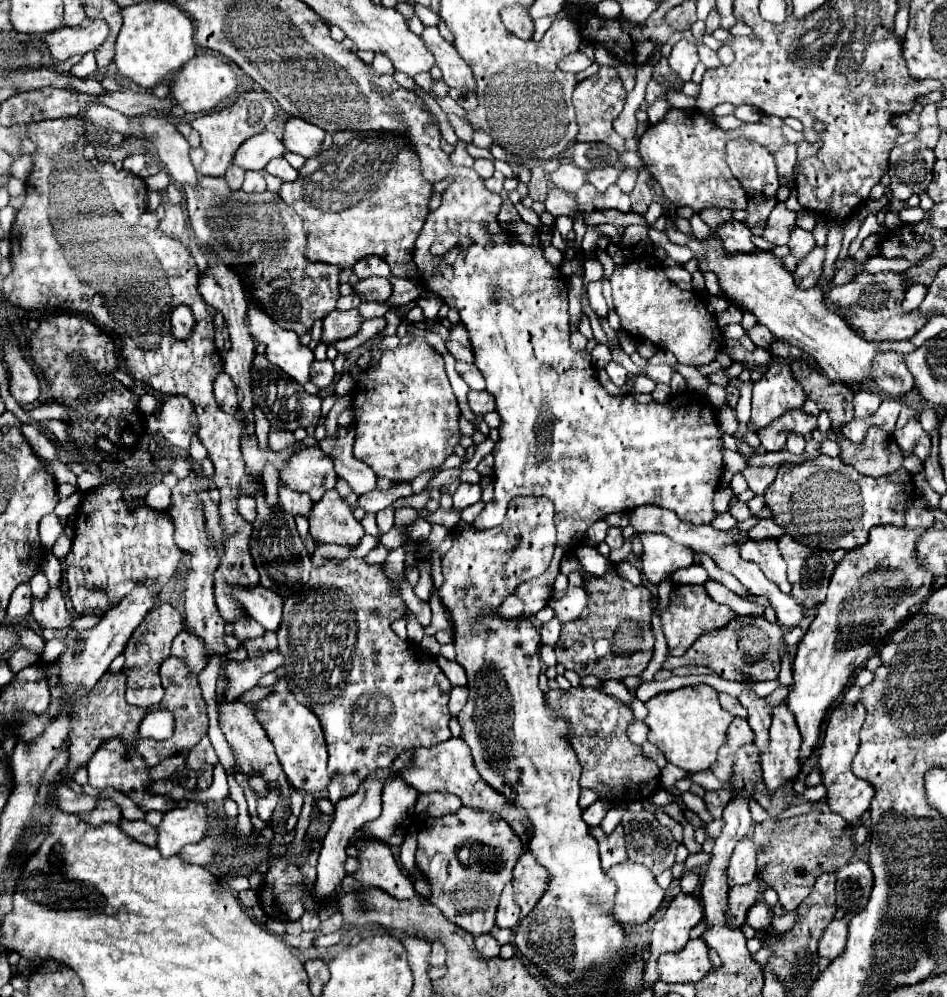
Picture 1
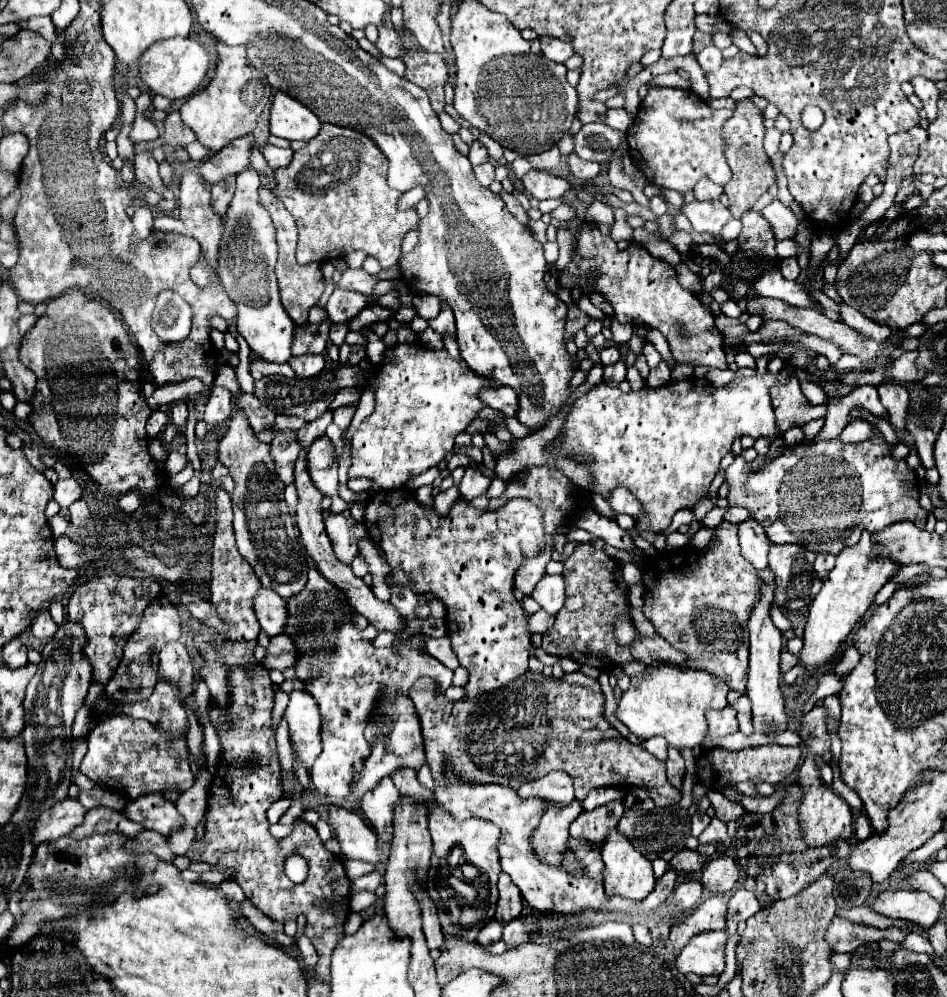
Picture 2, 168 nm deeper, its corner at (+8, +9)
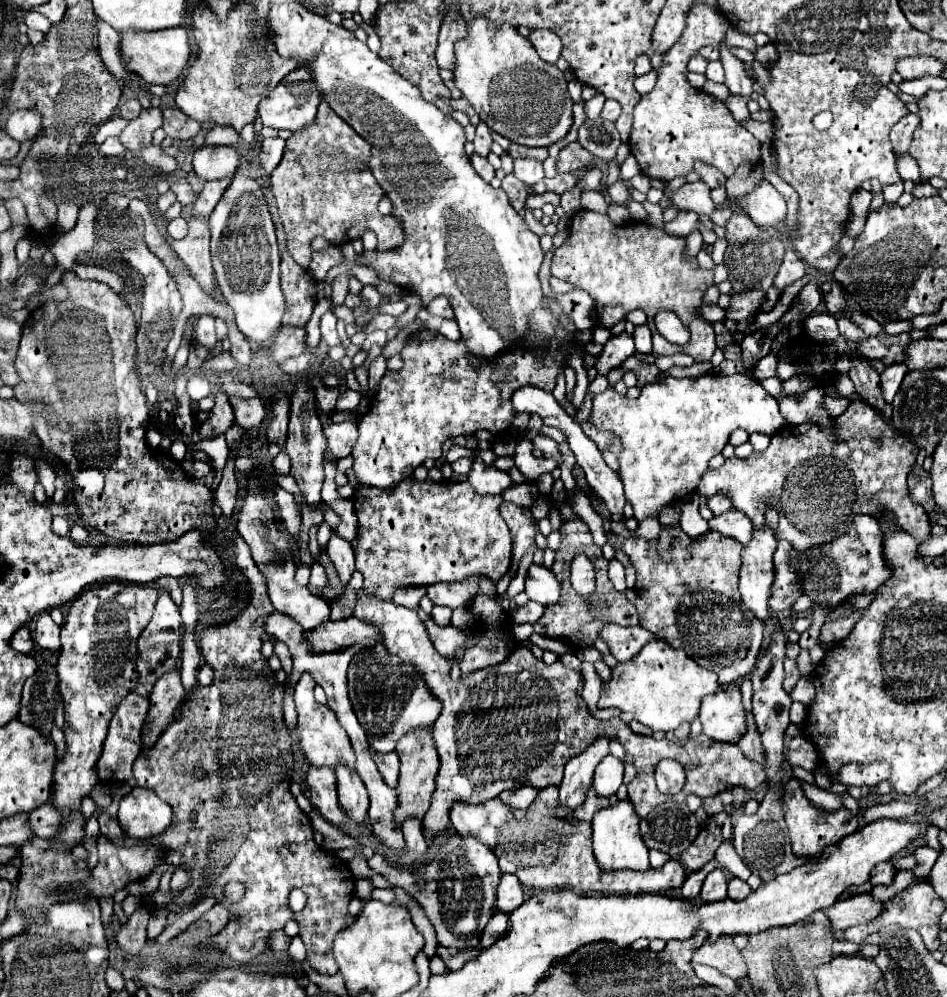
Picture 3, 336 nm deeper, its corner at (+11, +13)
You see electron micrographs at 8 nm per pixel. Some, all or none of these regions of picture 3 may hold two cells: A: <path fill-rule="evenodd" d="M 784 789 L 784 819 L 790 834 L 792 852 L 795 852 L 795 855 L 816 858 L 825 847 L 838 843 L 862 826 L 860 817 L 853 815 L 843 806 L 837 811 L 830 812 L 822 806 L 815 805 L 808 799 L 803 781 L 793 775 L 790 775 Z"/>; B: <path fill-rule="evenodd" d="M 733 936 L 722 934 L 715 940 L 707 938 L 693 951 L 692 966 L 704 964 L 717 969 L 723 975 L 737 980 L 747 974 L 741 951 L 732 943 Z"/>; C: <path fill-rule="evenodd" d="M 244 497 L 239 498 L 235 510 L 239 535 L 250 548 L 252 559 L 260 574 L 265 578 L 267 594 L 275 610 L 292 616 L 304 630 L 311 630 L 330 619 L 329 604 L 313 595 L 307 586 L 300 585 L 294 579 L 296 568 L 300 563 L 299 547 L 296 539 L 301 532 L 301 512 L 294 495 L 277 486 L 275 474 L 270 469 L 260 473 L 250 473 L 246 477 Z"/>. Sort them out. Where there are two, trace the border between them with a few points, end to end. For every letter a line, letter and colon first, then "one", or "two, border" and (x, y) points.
A: one
B: one
C: two, border (277, 486), (273, 491), (273, 500), (278, 507), (278, 518), (287, 532), (295, 539)

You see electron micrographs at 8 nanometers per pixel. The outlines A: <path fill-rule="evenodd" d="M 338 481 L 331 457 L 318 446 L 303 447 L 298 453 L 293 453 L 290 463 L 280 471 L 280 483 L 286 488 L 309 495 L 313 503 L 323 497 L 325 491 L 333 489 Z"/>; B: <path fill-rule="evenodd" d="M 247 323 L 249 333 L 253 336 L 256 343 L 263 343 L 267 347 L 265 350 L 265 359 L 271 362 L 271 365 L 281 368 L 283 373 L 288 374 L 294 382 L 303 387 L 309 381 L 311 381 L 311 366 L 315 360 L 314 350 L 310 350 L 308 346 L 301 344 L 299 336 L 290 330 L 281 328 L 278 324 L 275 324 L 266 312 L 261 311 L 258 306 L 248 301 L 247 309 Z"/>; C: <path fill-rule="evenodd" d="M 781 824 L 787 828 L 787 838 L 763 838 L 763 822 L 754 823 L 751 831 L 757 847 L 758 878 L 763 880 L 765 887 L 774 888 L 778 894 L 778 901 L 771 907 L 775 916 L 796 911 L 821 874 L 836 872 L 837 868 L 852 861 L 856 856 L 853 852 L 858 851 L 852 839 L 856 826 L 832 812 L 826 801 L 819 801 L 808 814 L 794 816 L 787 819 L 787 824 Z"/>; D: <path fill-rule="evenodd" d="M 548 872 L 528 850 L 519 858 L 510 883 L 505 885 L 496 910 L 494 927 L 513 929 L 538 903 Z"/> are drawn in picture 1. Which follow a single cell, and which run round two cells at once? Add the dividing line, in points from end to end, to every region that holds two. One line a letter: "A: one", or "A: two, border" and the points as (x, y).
A: one
B: one
C: one
D: two, border (511, 882), (513, 898), (520, 918)

